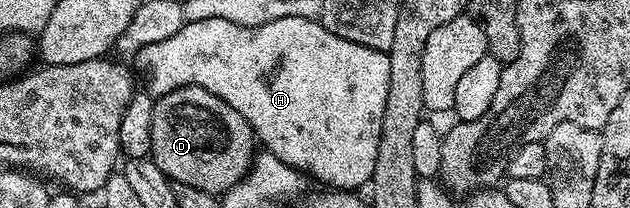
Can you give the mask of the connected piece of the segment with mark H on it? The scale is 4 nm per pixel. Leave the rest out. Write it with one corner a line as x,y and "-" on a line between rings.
286,16
282,20
270,20
261,26
243,26
234,24
230,20
198,20
197,22
185,22
184,27
170,40
162,40
158,44
146,44
134,55
134,74
142,85
143,93
152,97
153,100
166,96
172,90
183,86
201,86
206,88
214,96
218,96
234,112
238,112
250,124
253,135
258,139
259,145
267,153
278,156
282,164
290,164
293,168
309,179
317,178
334,190
359,191
359,186
367,187
372,180
374,172
374,160
378,160
378,140
382,136
382,112
386,112
386,92
390,92
390,64
383,53
370,52
364,46
353,45
350,40
336,38
333,32
321,27
316,20
297,20
294,16

